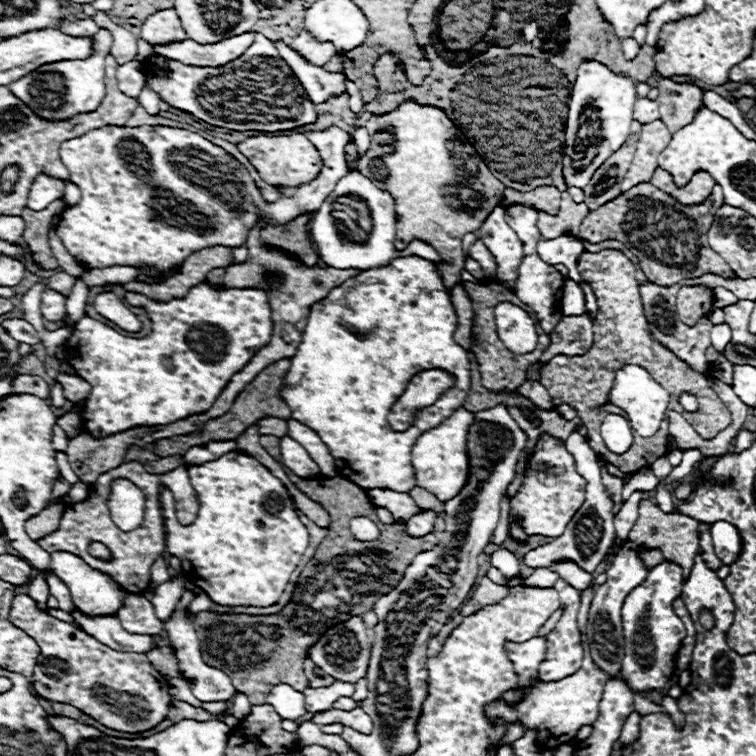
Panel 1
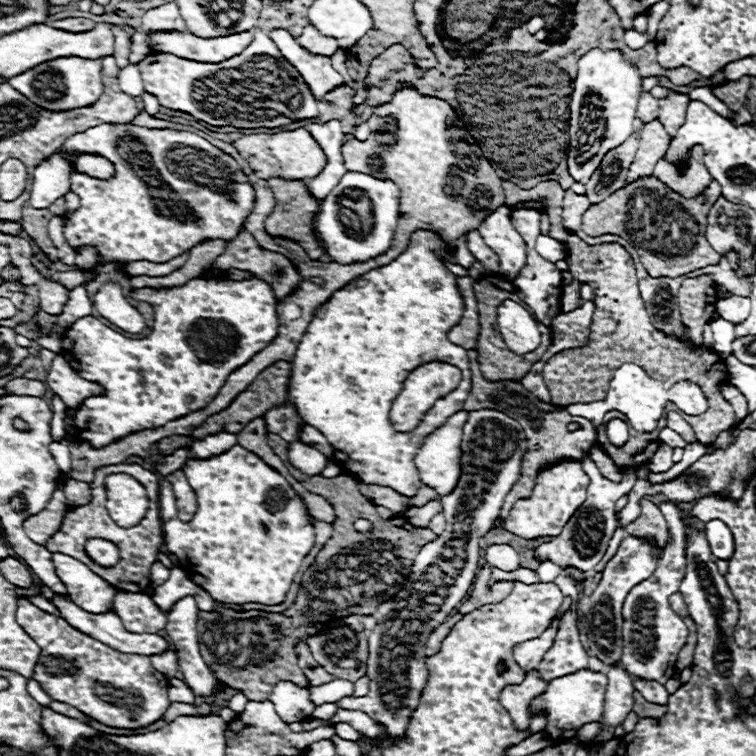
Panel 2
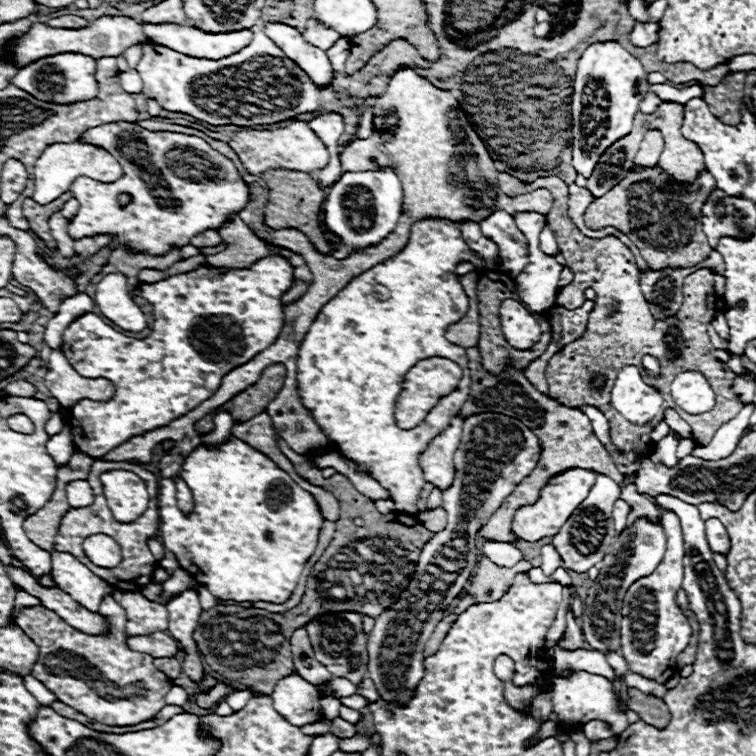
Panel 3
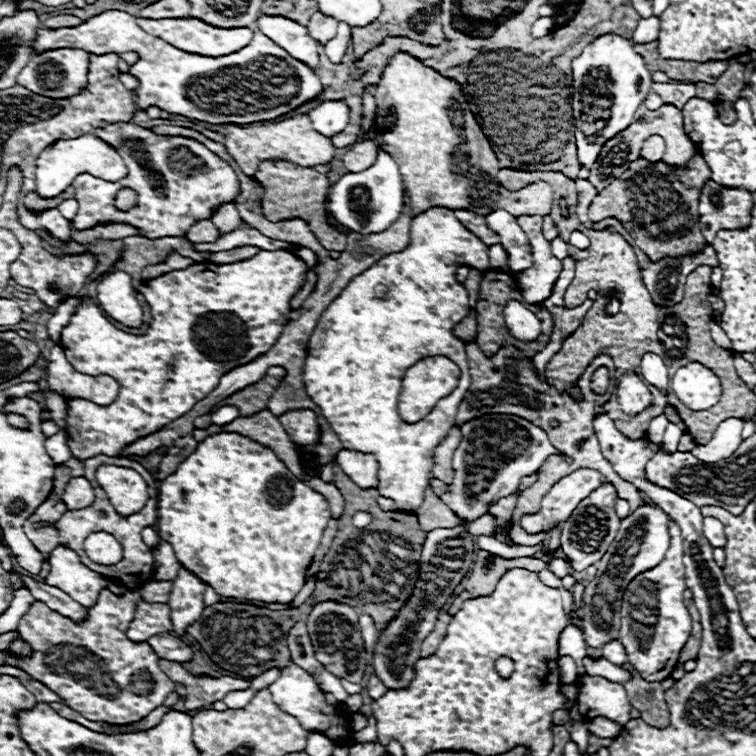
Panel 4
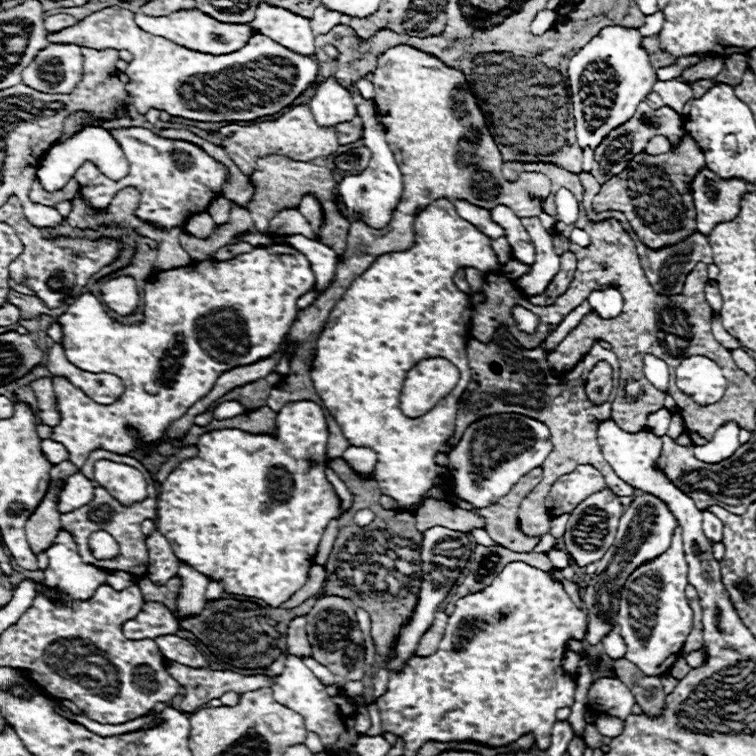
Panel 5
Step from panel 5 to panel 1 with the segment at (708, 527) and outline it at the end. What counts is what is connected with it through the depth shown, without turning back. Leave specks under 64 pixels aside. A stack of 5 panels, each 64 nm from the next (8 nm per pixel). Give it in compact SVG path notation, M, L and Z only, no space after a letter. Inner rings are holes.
M720 520L720 522L712 524L710 534L712 534L714 552L722 560L722 564L726 564L726 566L734 564L736 558L740 556L740 550L742 550L742 544L740 544L742 540L740 540L740 534L738 534L736 526Z

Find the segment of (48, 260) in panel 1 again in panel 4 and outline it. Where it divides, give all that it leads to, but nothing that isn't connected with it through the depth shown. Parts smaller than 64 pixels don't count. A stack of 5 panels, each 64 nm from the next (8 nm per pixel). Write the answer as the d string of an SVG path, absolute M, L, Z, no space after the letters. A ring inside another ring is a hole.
M68 186L68 190L64 190L64 194L58 194L56 198L38 198L36 192L30 192L26 198L24 198L24 206L30 210L30 212L40 212L40 210L50 210L50 208L56 208L60 202L68 200L68 198L74 198L74 188Z

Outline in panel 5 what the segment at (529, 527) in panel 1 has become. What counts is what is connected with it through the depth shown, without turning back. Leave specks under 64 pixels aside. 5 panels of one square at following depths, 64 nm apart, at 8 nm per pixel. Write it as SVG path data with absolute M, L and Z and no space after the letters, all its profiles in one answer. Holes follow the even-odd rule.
M578 466L572 474L556 480L548 498L544 500L544 506L548 508L550 516L570 514L582 500L602 488L606 488L604 476L594 466Z

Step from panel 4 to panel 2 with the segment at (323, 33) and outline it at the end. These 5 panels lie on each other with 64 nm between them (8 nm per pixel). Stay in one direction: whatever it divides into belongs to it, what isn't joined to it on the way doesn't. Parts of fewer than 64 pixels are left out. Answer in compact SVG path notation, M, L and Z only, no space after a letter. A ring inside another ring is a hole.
M306 26L302 36L298 36L298 44L306 48L310 54L322 54L322 56L332 56L338 50L338 44L334 38L322 36L314 26Z

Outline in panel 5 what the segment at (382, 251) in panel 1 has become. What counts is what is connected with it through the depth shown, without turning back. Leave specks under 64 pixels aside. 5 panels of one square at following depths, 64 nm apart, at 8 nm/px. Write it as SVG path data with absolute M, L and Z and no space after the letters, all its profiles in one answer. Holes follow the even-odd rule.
M354 92L354 102L358 104L358 114L362 118L364 128L362 140L371 151L372 158L370 158L370 166L366 170L362 170L360 174L354 174L354 176L346 176L338 184L338 188L336 188L338 190L338 202L340 202L340 208L344 210L344 214L356 216L358 220L362 220L370 228L384 228L392 220L392 212L396 210L400 196L402 196L402 172L394 160L394 154L388 150L385 128L380 126L374 104L364 100L360 96L360 92Z

